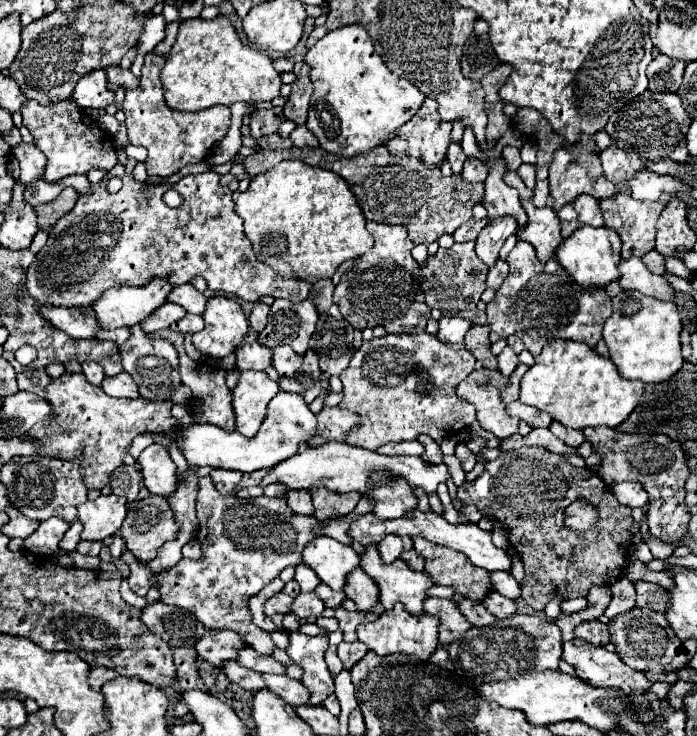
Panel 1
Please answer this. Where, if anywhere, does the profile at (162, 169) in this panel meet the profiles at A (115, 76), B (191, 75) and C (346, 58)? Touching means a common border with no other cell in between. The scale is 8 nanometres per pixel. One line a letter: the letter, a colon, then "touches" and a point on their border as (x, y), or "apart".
A: touches (135, 87)
B: touches (178, 109)
C: apart

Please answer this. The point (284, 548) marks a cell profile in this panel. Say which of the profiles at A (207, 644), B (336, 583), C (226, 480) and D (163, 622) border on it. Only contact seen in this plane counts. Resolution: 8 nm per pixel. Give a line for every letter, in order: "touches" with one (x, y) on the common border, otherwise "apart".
A: touches (230, 630)
B: touches (305, 546)
C: touches (217, 488)
D: touches (186, 610)

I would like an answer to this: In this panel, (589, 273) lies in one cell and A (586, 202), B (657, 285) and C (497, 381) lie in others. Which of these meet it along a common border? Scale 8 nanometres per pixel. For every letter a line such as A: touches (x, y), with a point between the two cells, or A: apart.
A: touches (592, 225)
B: touches (617, 268)
C: apart

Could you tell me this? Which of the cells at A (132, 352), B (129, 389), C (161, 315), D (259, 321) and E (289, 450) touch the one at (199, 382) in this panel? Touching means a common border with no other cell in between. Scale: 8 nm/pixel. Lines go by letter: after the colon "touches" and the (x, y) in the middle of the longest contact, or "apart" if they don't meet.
A: touches (175, 349)
B: apart
C: touches (157, 330)
D: apart
E: touches (215, 425)

